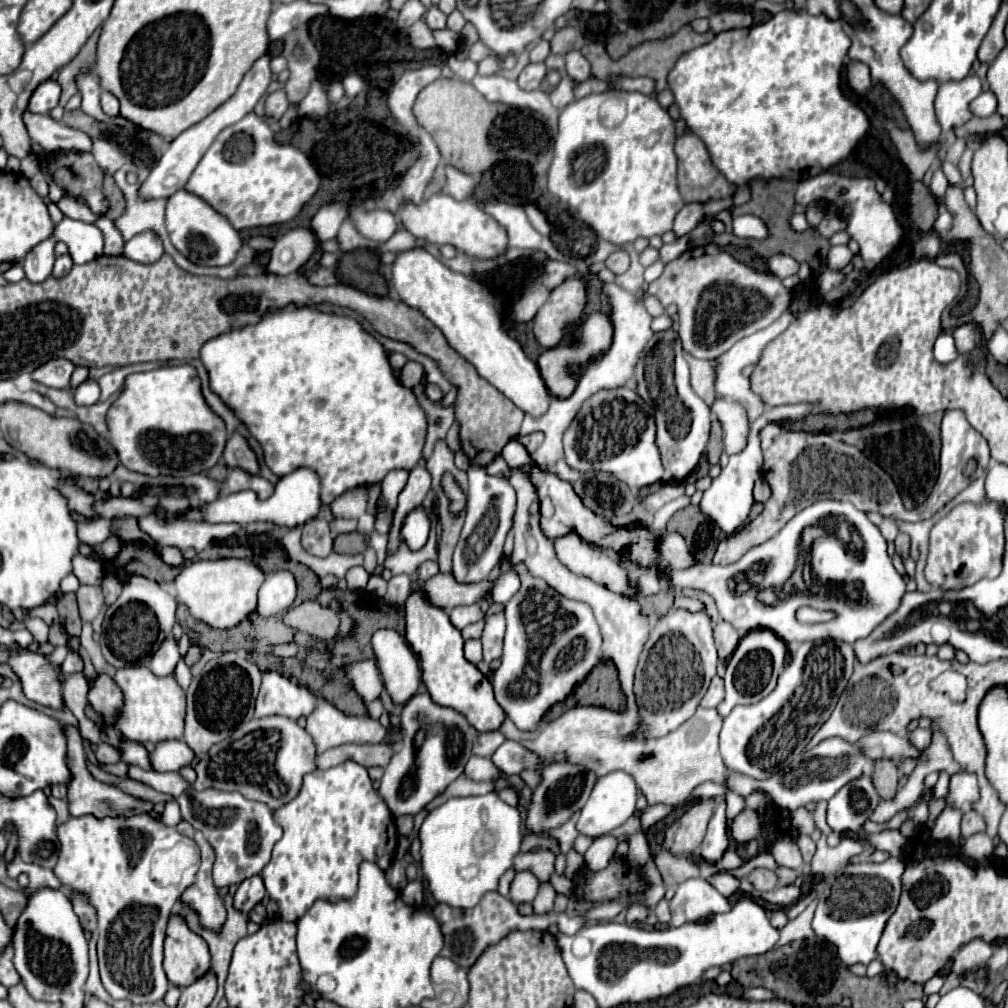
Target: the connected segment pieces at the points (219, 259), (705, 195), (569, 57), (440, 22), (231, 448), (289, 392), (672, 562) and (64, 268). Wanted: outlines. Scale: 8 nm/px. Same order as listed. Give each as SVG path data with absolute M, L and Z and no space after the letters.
M175 192L173 196L167 198L167 208L165 208L165 226L169 232L169 238L173 246L191 262L201 264L201 266L225 266L233 262L241 248L241 236L239 232L221 216L215 212L205 200L199 196L193 196L191 192Z
M695 134L677 136L675 154L679 160L679 190L683 202L707 202L733 196L735 186L711 164L705 144Z
M571 50L565 54L565 72L575 80L587 80L591 74L591 64L579 50Z
M431 6L431 8L427 10L427 14L425 14L425 22L427 22L427 26L429 26L431 30L441 30L441 28L445 28L445 20L447 20L447 16L445 16L437 6Z
M235 432L229 440L227 440L227 446L225 446L225 452L223 452L223 458L225 458L225 464L229 468L241 468L249 474L259 474L259 462L257 462L257 456L255 452L249 448L247 440Z
M287 306L287 308L279 310L279 312L267 312L263 316L263 320L259 324L255 324L255 326L245 326L241 330L233 330L229 334L223 334L223 336L217 336L213 340L207 340L201 346L201 356L199 358L205 364L207 372L209 372L211 390L215 394L219 394L223 398L223 402L229 404L235 410L239 420L261 442L267 466L277 476L285 476L289 472L295 472L297 468L311 468L313 472L319 474L319 480L321 480L321 502L325 502L325 504L331 504L337 496L341 496L343 492L347 492L351 488L371 486L375 482L381 482L389 470L395 470L395 468L411 470L421 460L421 448L423 448L425 432L427 432L427 418L425 418L421 406L417 404L417 398L413 396L413 392L409 388L401 386L401 382L393 376L391 364L387 360L387 352L383 350L383 346L373 336L369 336L359 326L359 322L353 320L353 318L335 316L335 314L323 314L323 312L317 312L315 308Z
M661 534L657 536L659 558L671 568L689 568L695 564L693 554L689 552L681 534Z
M63 254L63 256L59 256L59 258L55 260L53 276L57 276L57 278L65 276L65 274L71 270L71 266L73 266L73 260L71 260L71 256L69 256L69 254Z

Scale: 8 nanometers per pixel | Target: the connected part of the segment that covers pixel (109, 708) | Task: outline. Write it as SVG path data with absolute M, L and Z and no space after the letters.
M107 674L97 676L93 688L89 690L89 704L105 718L105 722L113 722L113 714L117 712L117 708L121 708L121 702L123 696L113 678L109 678Z

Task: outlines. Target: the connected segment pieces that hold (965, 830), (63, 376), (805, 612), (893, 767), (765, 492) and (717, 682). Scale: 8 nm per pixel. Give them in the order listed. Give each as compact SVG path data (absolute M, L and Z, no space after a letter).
M969 810L963 814L963 820L961 820L961 834L963 838L969 838L977 832L985 832L985 820L975 812L975 810Z
M57 358L57 360L49 360L47 364L39 366L31 376L33 376L33 380L37 380L37 382L41 382L45 386L51 386L51 388L67 388L73 370L75 370L75 364L73 362Z
M801 608L797 612L797 618L801 622L825 622L825 620L831 620L835 614L833 612L819 612L819 610L813 610L813 608Z
M875 760L871 766L873 786L883 798L891 798L897 792L899 782L899 768L897 760Z
M757 480L753 489L753 498L756 502L767 502L771 496L771 488L765 480Z
M715 676L711 680L711 686L709 686L705 698L701 700L701 706L703 708L715 708L721 700L723 700L723 680L719 676Z

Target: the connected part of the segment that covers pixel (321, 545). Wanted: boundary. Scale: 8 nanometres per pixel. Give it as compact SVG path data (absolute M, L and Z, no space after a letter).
M313 518L303 526L301 546L315 556L327 556L333 552L333 534L323 518Z

